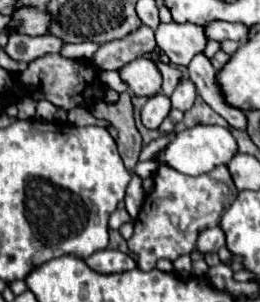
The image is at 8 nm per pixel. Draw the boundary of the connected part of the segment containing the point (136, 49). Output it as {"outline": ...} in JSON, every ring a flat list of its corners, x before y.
{"outline":[[141,25,131,35,101,45,89,63,95,63,97,69,121,71,133,59,155,51,155,47,157,47,155,31,149,29,147,25]]}

